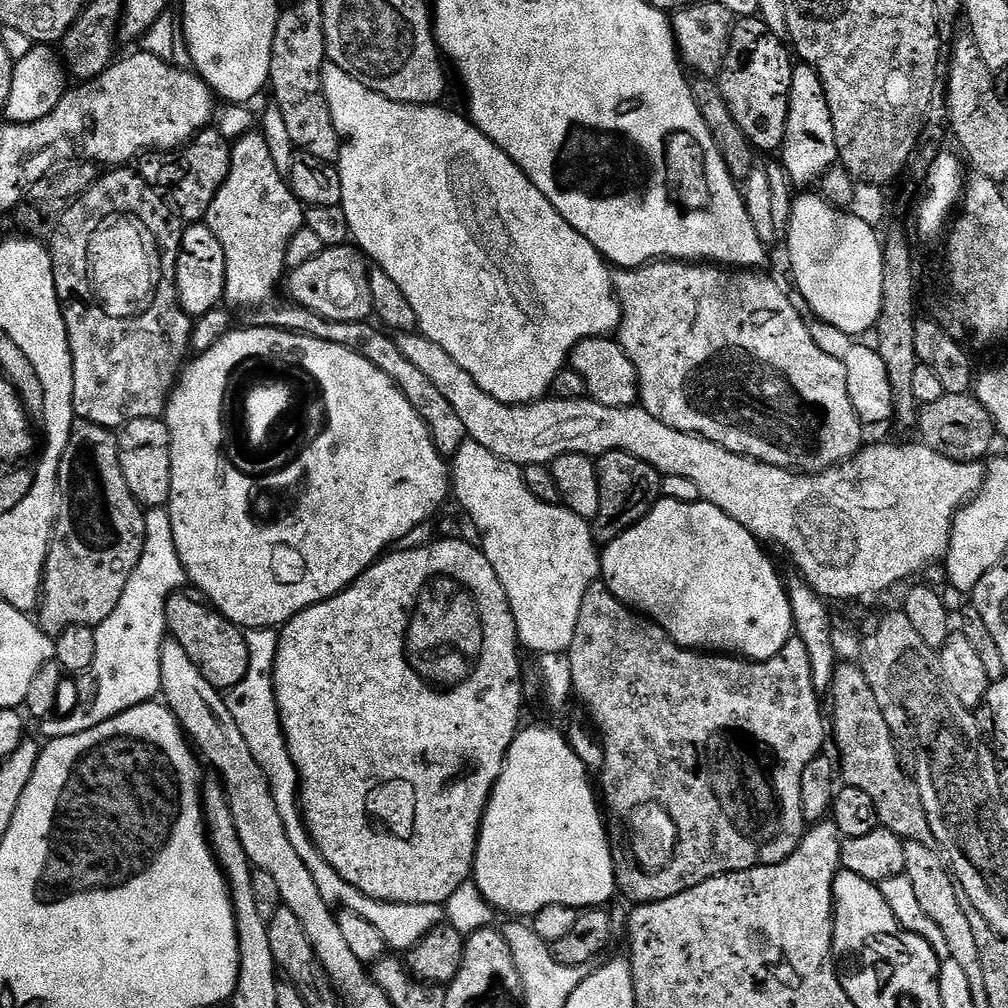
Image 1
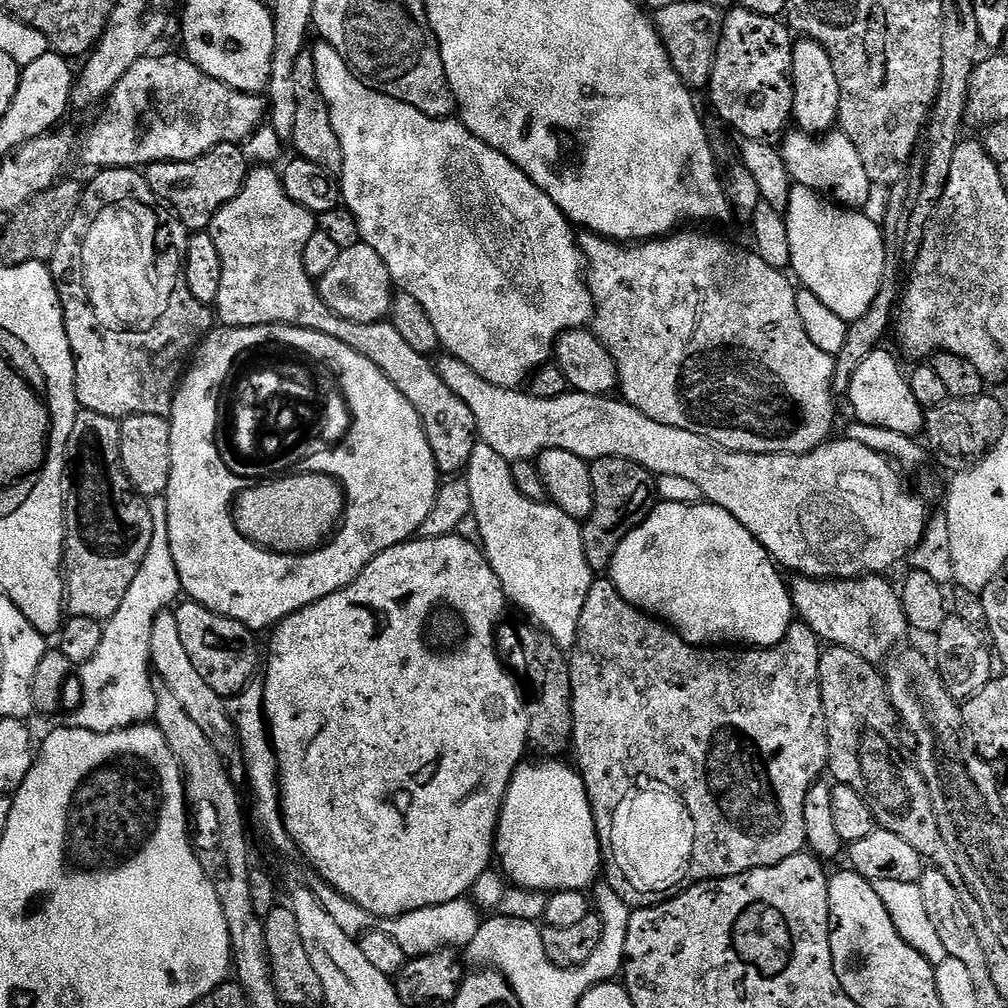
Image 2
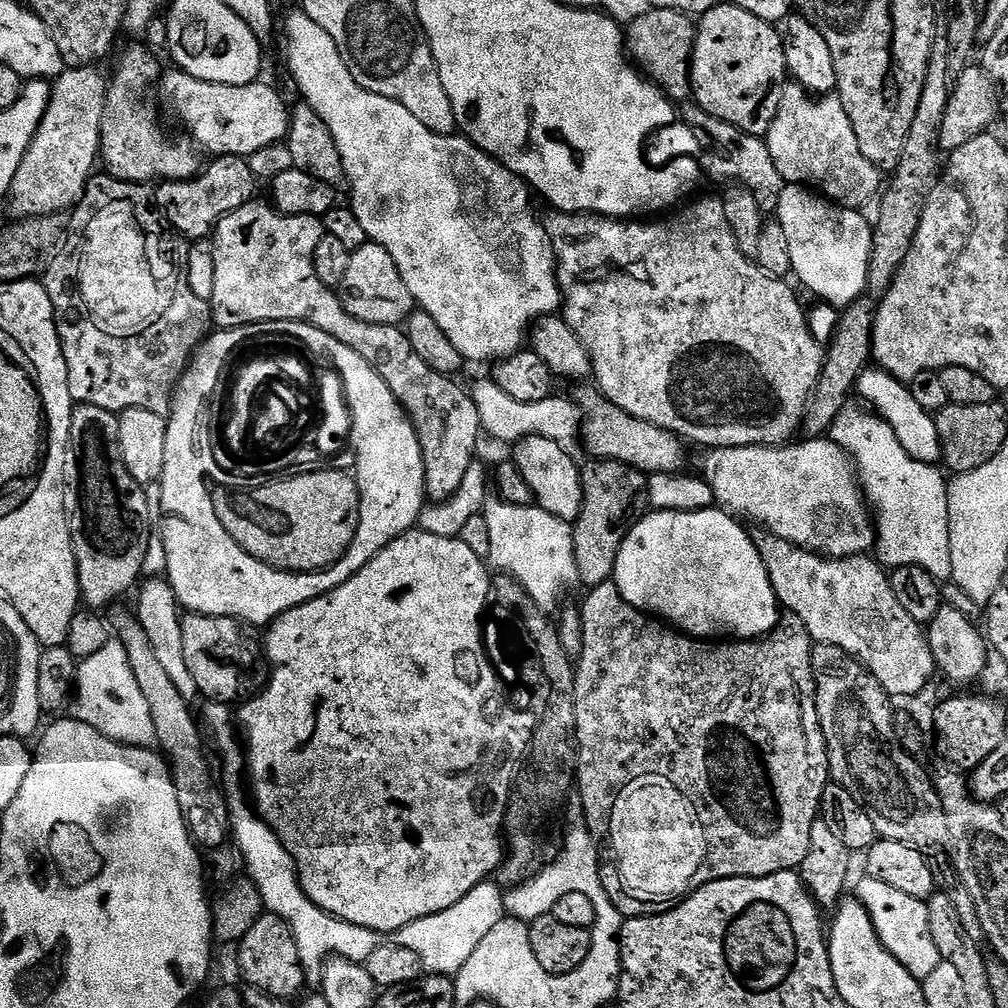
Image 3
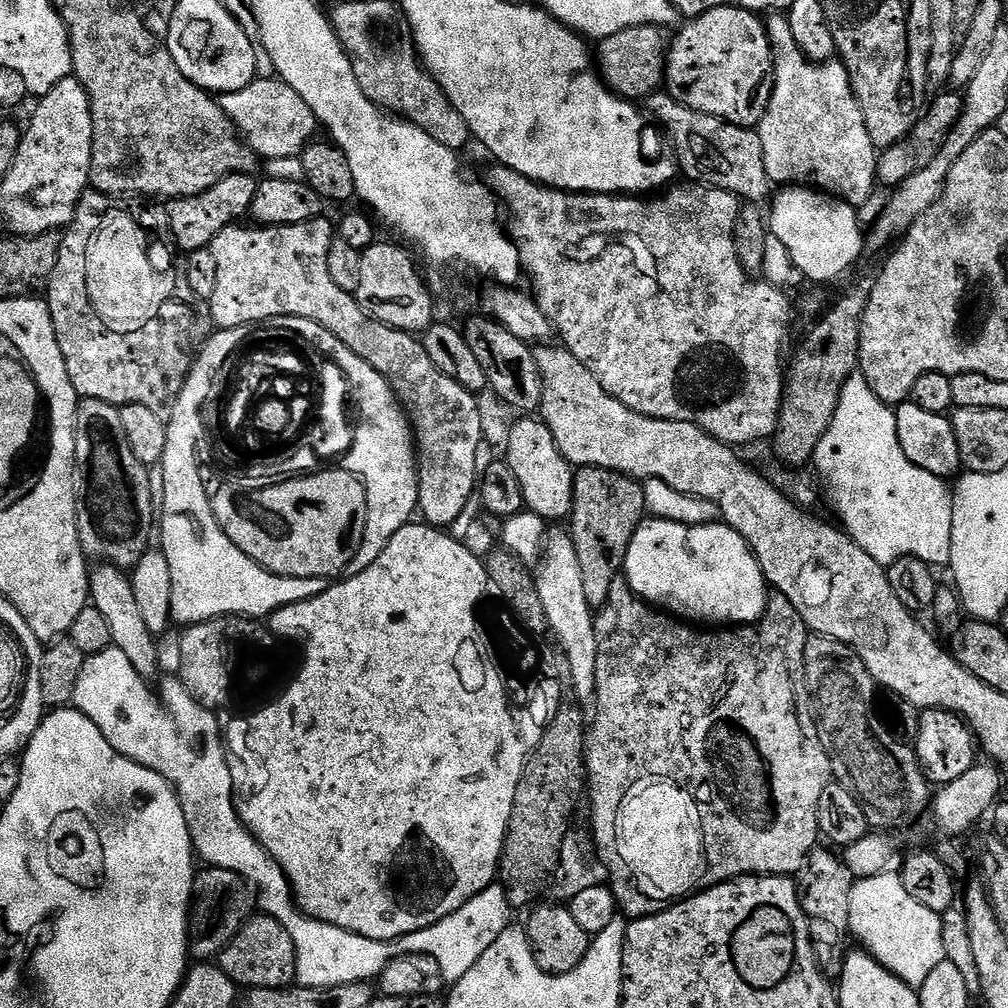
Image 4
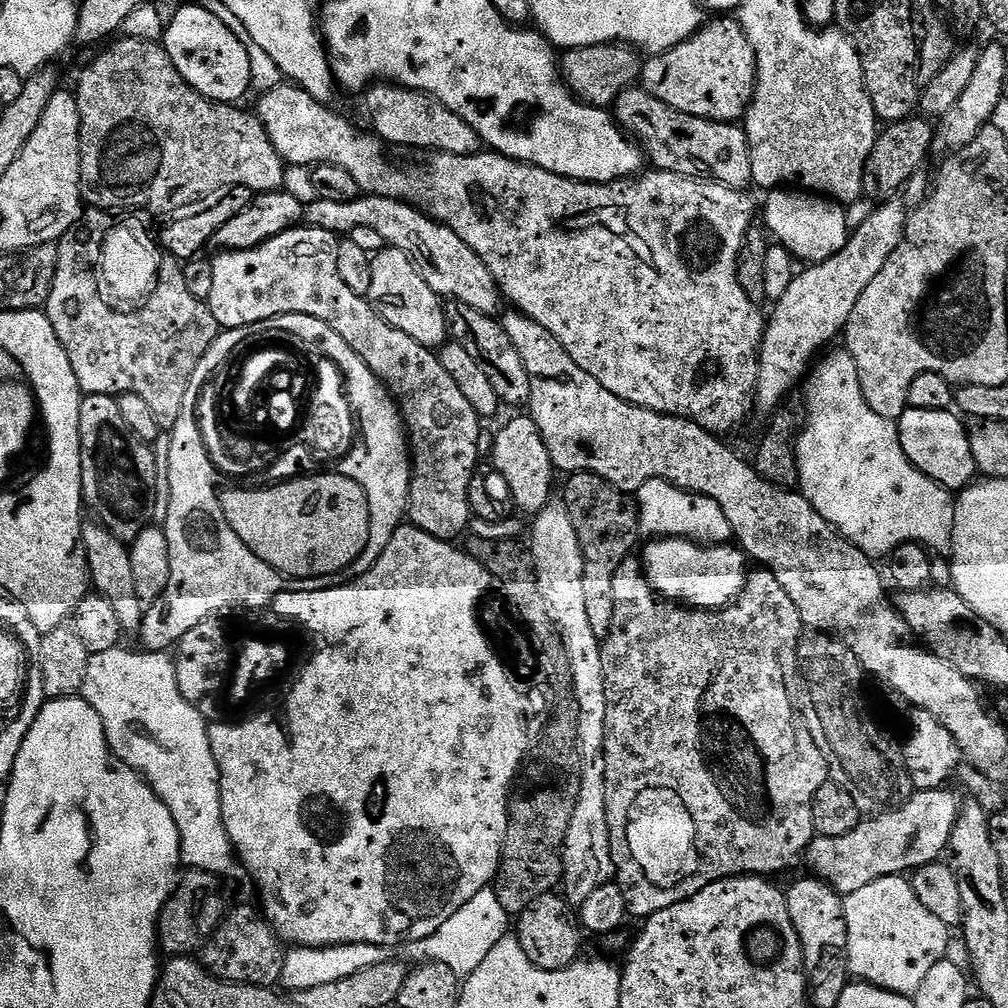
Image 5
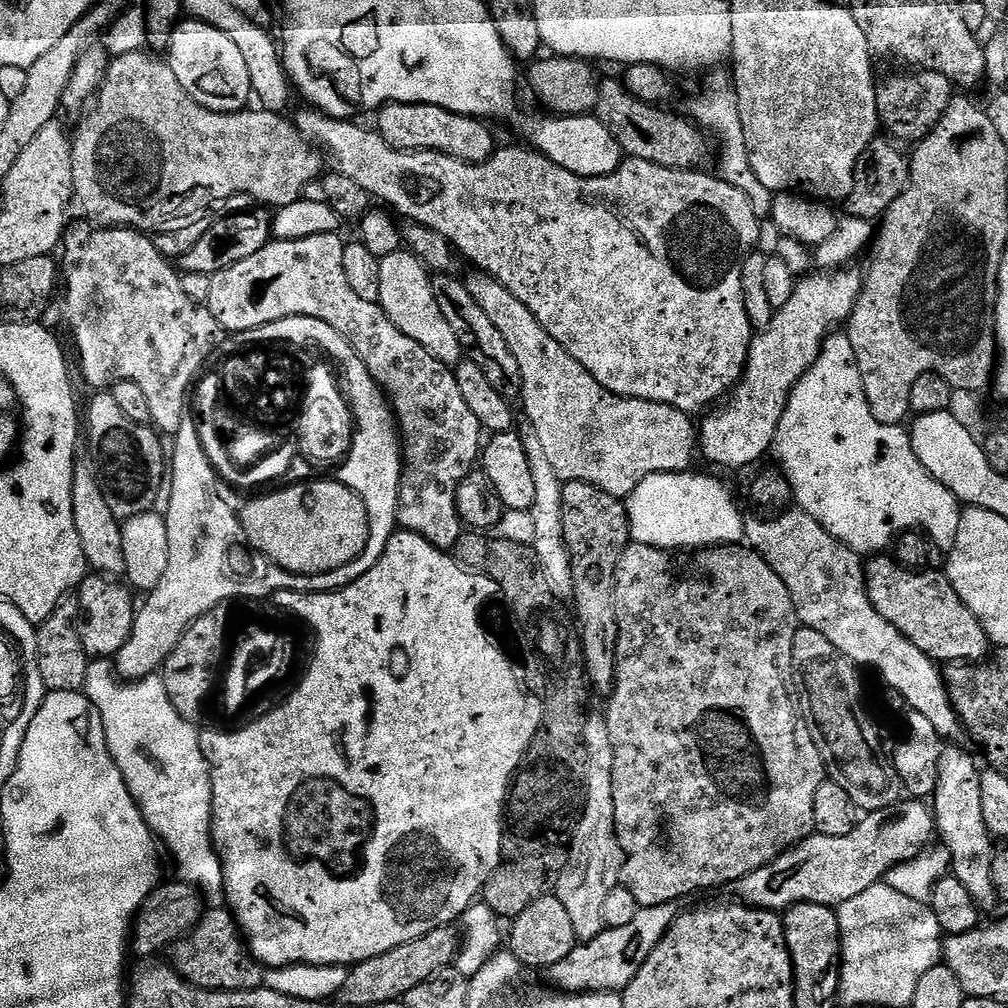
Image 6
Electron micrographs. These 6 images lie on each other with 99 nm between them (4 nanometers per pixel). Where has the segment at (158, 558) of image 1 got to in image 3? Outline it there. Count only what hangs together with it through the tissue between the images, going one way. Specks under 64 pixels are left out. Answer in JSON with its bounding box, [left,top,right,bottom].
[74,638,156,748]

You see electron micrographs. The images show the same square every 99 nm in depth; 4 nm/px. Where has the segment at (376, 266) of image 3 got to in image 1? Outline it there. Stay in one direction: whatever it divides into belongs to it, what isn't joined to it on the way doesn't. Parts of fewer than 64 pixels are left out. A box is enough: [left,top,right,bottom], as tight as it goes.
[287,247,373,324]

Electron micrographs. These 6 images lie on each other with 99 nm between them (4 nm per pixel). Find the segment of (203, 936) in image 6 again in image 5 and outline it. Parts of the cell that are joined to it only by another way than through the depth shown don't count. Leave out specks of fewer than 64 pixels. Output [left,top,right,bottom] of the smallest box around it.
[202,904,286,988]

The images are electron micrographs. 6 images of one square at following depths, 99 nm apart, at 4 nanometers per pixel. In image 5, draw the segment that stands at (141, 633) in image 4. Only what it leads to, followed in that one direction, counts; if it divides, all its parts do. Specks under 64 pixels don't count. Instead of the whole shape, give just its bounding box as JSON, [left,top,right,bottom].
[80,522,145,633]

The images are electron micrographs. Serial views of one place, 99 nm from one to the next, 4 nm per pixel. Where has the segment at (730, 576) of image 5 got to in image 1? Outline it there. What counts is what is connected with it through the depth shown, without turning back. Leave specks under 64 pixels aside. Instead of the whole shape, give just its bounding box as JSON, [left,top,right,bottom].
[600,498,794,660]

